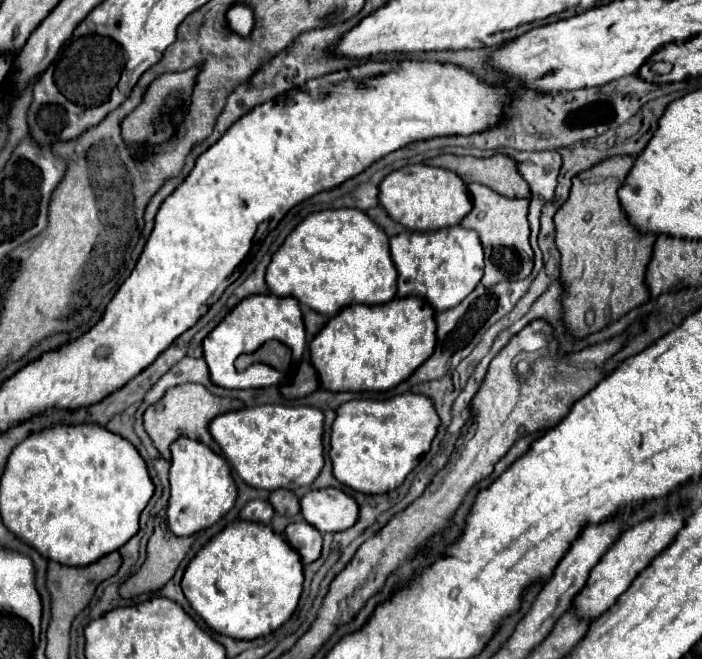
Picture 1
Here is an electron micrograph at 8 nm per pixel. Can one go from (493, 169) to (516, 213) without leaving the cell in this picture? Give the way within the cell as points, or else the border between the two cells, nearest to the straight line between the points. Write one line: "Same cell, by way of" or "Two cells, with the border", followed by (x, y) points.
Two cells, with the border (467, 185), (473, 183), (485, 184), (488, 188), (508, 198), (529, 199)

